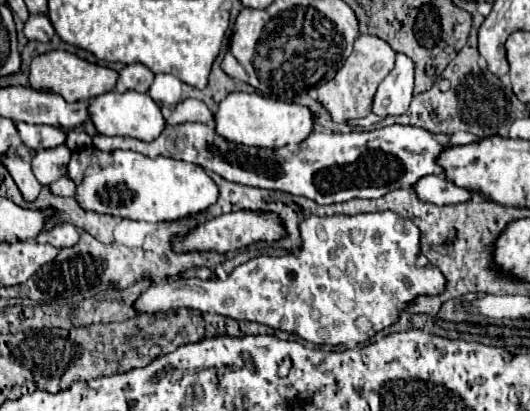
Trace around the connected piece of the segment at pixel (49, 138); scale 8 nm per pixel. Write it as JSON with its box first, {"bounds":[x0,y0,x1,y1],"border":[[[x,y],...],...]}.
{"bounds":[16,123,66,149],"border":[[[16,123],[18,133],[22,137],[22,143],[30,149],[52,149],[66,141],[66,133],[52,125],[28,125],[28,123]]]}

